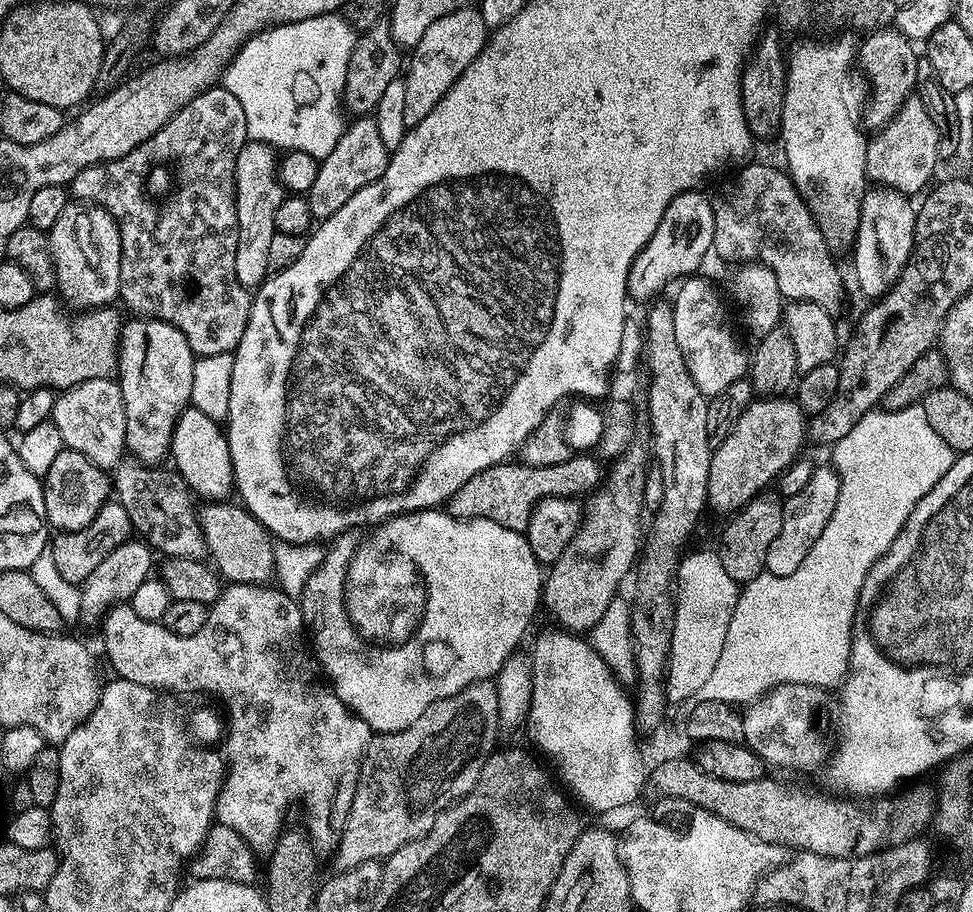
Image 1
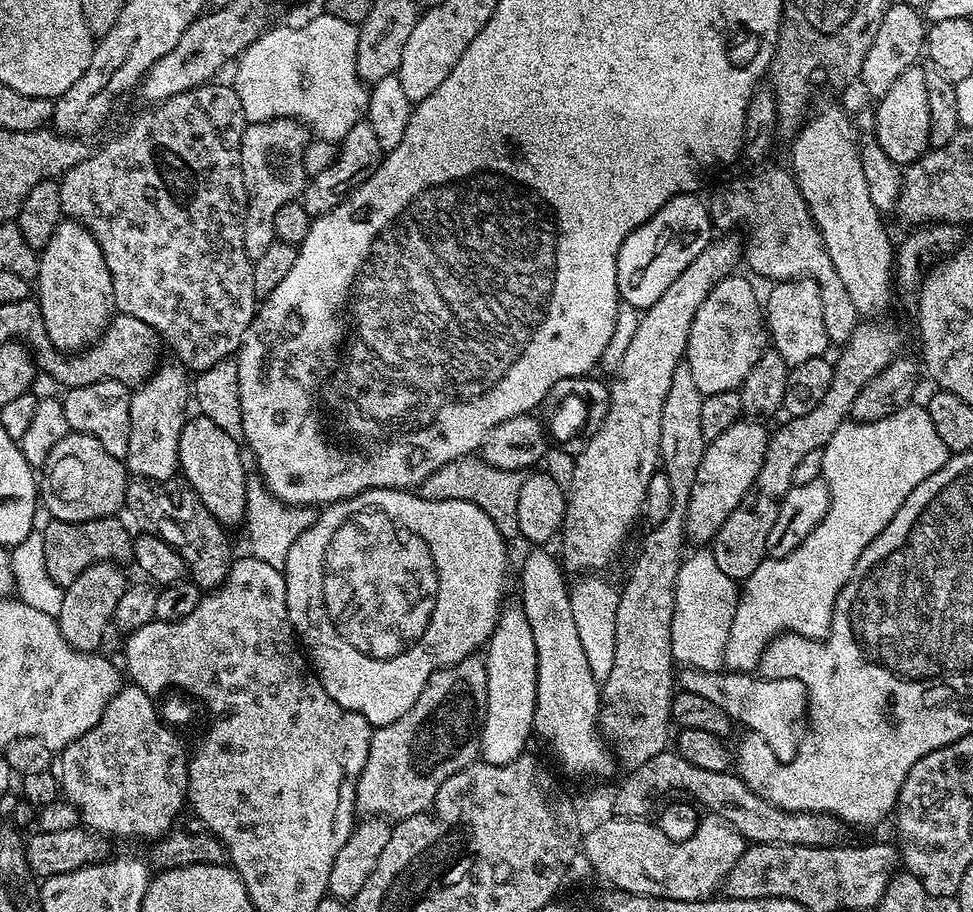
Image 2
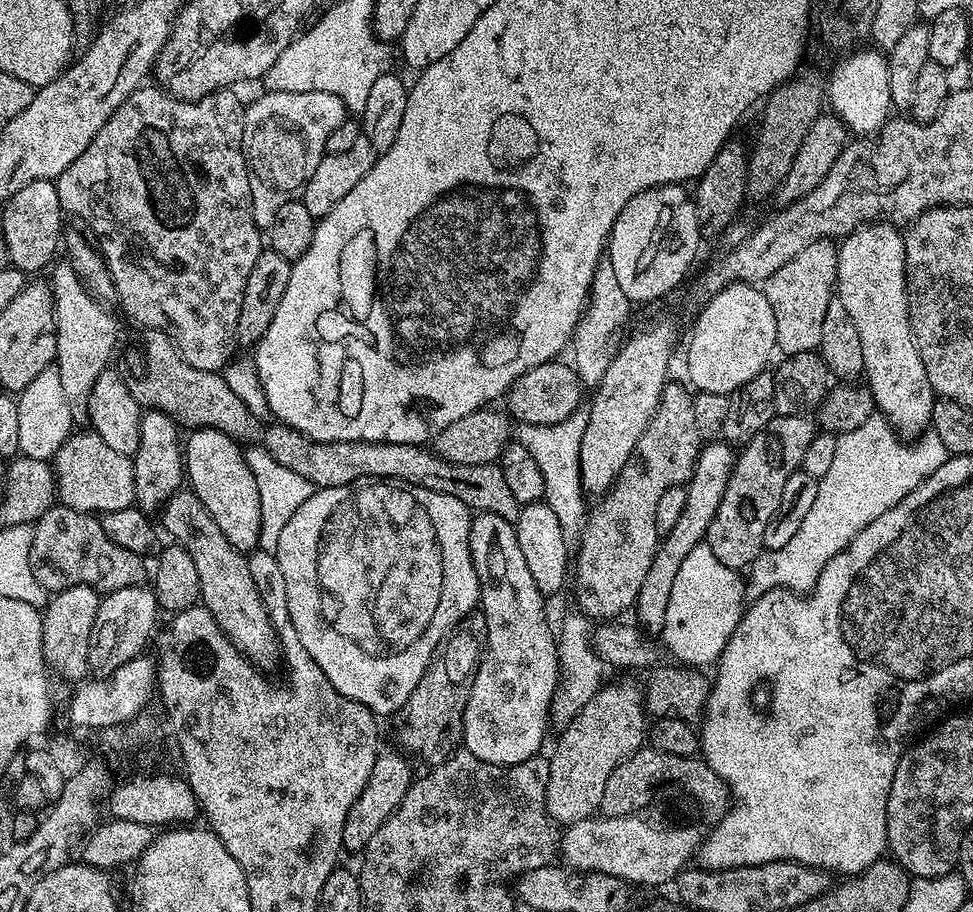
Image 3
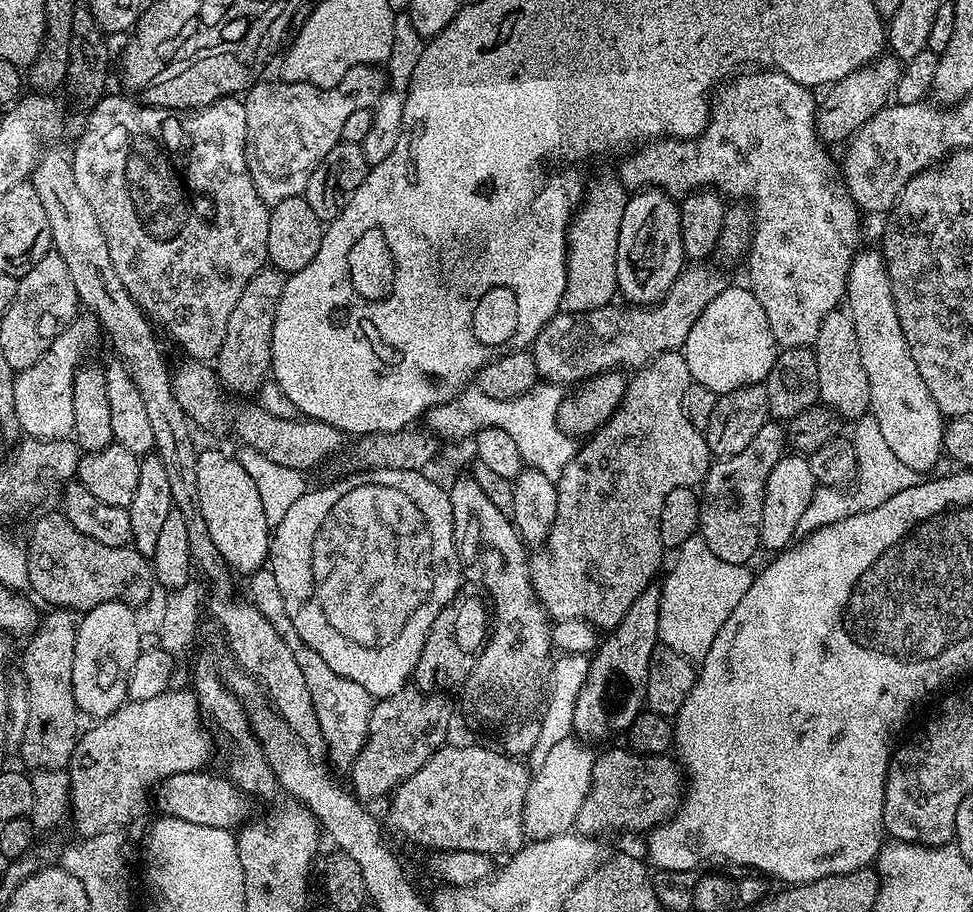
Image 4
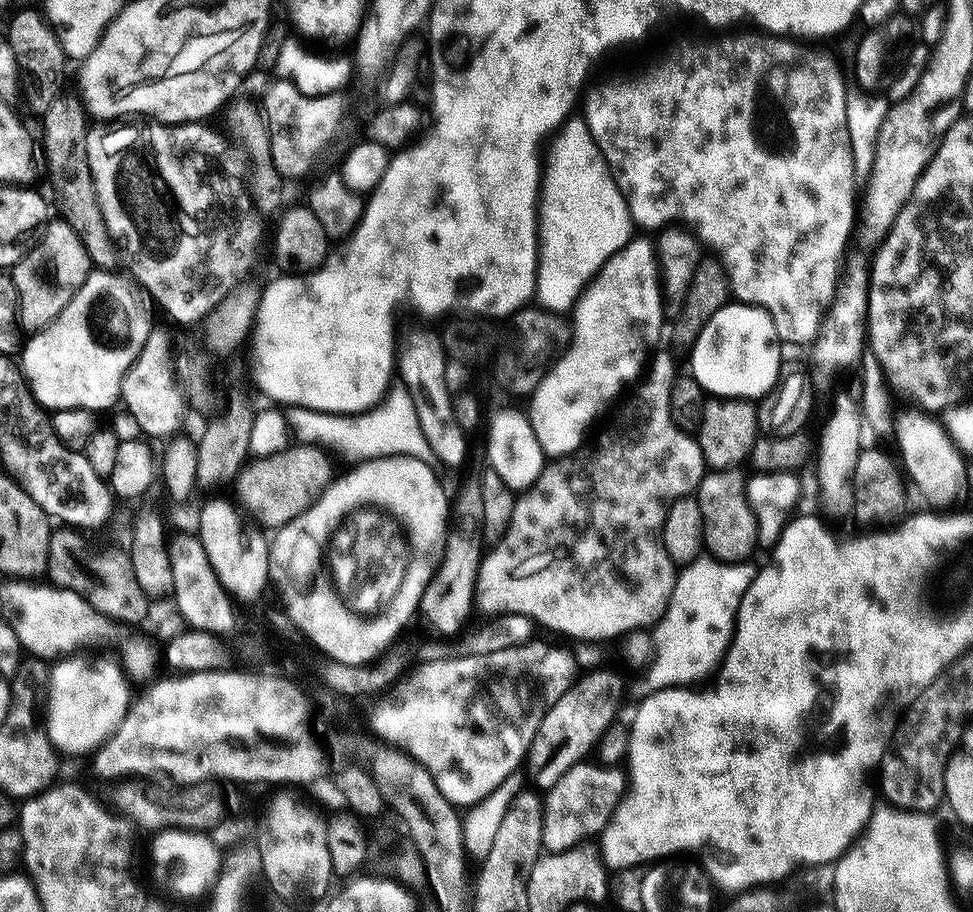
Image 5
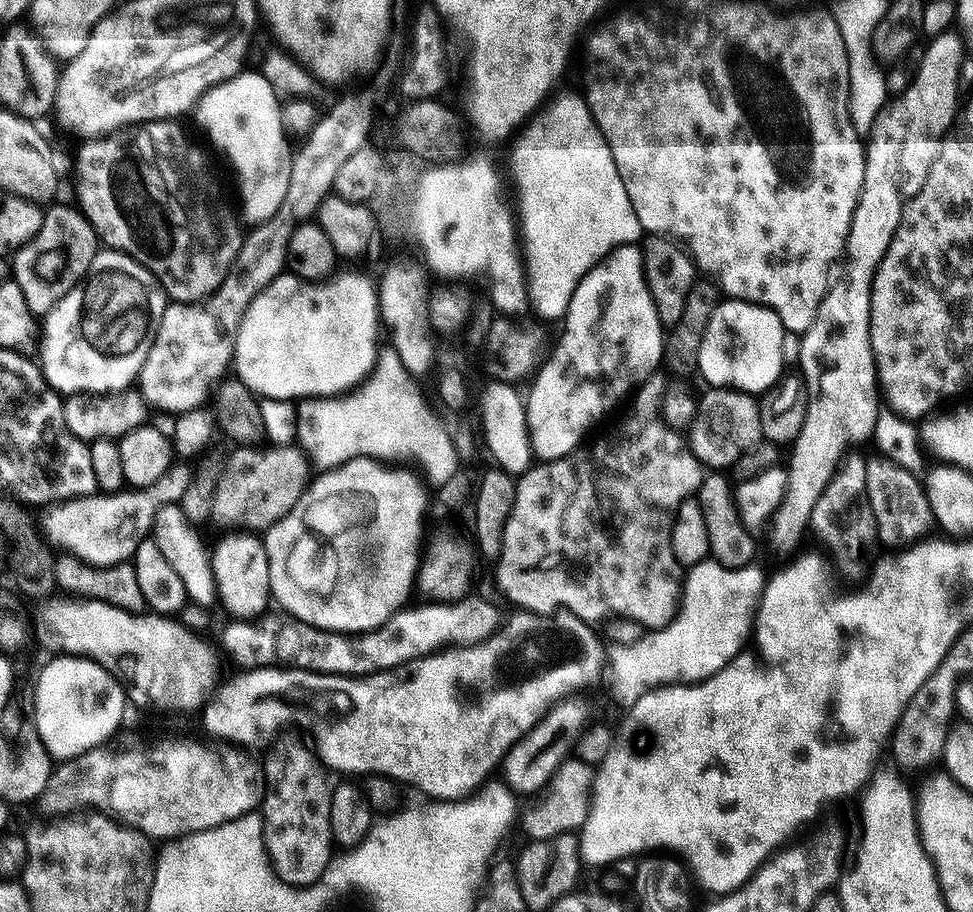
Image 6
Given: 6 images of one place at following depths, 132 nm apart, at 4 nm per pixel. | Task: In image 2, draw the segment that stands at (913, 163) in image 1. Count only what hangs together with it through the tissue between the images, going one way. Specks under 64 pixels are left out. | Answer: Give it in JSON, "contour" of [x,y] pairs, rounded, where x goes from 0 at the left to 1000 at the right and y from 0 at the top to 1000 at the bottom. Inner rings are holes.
{"contour":[[[938,72],[927,77],[923,86],[919,86],[919,94],[911,99],[911,103],[898,118],[899,157],[922,182],[932,182],[946,174],[955,166],[956,159],[956,112],[952,107],[952,81],[950,75]]]}

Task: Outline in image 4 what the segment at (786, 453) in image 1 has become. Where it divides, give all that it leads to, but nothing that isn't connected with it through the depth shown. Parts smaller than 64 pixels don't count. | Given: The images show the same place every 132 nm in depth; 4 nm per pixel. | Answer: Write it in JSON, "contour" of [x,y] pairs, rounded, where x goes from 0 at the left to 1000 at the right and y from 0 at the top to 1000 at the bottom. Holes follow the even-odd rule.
{"contour":[[[677,639],[667,640],[652,658],[652,664],[643,669],[639,682],[616,703],[615,714],[604,725],[604,738],[590,770],[588,802],[593,808],[601,813],[621,811],[629,802],[644,804],[652,787],[658,784],[662,772],[662,738],[678,696],[678,646]]]}

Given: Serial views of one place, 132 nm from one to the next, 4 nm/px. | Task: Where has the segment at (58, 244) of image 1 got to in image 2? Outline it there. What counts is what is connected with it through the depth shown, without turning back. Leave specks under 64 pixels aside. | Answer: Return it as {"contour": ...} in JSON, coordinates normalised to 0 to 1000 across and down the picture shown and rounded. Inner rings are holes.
{"contour":[[[69,239],[63,240],[40,282],[35,325],[41,336],[47,366],[61,386],[85,386],[111,361],[117,345],[119,328],[113,296],[109,296],[109,283],[105,283],[105,274],[95,253]]]}

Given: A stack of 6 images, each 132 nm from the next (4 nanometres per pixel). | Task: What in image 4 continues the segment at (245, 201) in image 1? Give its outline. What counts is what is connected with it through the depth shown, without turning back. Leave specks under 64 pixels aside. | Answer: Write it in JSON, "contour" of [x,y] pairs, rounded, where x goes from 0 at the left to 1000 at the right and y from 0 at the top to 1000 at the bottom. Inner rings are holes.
{"contour":[[[369,70],[342,96],[301,92],[291,86],[285,92],[260,91],[250,106],[253,121],[253,151],[257,163],[255,185],[271,223],[279,226],[299,215],[311,215],[319,191],[339,164],[350,157],[351,138],[364,121],[382,118],[395,104],[392,76]]]}

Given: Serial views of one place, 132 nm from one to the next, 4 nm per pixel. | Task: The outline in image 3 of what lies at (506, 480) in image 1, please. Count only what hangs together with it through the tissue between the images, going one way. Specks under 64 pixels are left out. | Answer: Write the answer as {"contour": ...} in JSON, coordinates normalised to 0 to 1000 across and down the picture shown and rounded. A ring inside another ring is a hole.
{"contour":[[[287,463],[281,466],[271,478],[270,490],[295,515],[302,516],[326,536],[351,537],[356,532],[380,522],[387,526],[423,531],[428,535],[437,535],[450,542],[462,542],[462,546],[471,546],[471,550],[480,553],[482,558],[493,564],[511,566],[523,572],[529,572],[533,568],[536,555],[525,542],[513,508],[491,511],[468,509],[458,507],[445,495],[438,496],[440,493],[437,490],[423,487],[326,487]]]}

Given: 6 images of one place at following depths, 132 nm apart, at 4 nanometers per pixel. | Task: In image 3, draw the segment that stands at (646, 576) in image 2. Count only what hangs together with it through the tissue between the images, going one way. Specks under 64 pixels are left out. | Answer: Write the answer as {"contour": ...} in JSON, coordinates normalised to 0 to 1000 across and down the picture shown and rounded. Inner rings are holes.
{"contour":[[[637,746],[634,750],[622,749],[618,752],[604,770],[583,791],[584,799],[576,807],[571,821],[565,825],[563,839],[563,861],[559,872],[559,884],[564,896],[572,905],[585,906],[596,899],[614,894],[619,871],[623,866],[623,853],[627,853],[629,845],[640,833],[651,829],[664,816],[664,804],[668,797],[667,786],[664,784],[662,754],[654,751],[650,746]]]}

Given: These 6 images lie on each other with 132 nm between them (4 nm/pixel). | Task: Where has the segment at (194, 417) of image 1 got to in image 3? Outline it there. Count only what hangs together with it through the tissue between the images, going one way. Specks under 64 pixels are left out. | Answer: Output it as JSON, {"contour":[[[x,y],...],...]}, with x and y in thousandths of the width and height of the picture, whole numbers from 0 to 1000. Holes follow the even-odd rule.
{"contour":[[[202,469],[192,479],[187,503],[191,526],[196,538],[216,559],[216,568],[224,572],[228,586],[236,590],[236,599],[255,607],[265,598],[269,577],[269,553],[266,549],[265,532],[257,511],[254,510],[249,491],[239,479],[219,469]]]}

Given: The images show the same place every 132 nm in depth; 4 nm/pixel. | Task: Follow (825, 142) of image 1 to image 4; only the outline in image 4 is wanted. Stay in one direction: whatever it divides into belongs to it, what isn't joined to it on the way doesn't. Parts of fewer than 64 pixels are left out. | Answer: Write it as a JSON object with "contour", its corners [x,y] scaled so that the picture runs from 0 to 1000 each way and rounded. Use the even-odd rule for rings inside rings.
{"contour":[[[881,275],[872,298],[872,318],[869,321],[869,338],[880,355],[882,379],[886,388],[886,401],[890,401],[892,424],[896,431],[894,455],[906,467],[906,480],[911,480],[911,489],[923,498],[923,507],[931,507],[935,515],[943,520],[954,520],[958,512],[965,507],[970,496],[971,457],[966,446],[960,441],[956,428],[952,428],[952,419],[948,419],[948,410],[939,401],[939,393],[933,383],[927,357],[923,353],[921,337],[917,330],[917,315],[913,304],[913,291],[903,275]]]}

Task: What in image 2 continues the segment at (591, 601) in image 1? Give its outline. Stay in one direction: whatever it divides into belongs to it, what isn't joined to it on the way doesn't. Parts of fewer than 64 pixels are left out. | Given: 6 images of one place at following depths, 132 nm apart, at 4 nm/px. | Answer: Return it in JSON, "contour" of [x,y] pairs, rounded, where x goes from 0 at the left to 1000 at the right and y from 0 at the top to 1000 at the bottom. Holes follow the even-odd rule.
{"contour":[[[740,257],[731,263],[689,309],[684,322],[676,327],[668,337],[661,339],[656,362],[652,362],[652,372],[647,374],[647,380],[639,393],[639,401],[631,410],[633,418],[627,421],[627,450],[619,467],[614,474],[607,475],[596,497],[591,497],[586,521],[588,527],[583,529],[583,553],[578,578],[580,588],[580,612],[578,618],[585,628],[608,629],[613,623],[621,623],[633,610],[633,604],[641,596],[650,573],[660,566],[664,537],[668,533],[668,524],[676,516],[678,509],[678,464],[680,463],[680,441],[684,441],[684,432],[689,428],[689,419],[693,414],[693,406],[704,394],[707,384],[707,367],[709,357],[717,342],[717,336],[726,329],[730,318],[738,314],[740,307],[753,302],[756,294],[763,289],[763,263],[756,257]]]}

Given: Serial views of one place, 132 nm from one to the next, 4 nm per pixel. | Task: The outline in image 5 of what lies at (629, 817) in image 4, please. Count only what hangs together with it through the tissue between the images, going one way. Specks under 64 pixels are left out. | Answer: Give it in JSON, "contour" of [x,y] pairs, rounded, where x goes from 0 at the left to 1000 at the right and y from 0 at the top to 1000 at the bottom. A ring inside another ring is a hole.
{"contour":[[[597,836],[591,838],[586,844],[582,844],[582,849],[578,849],[578,853],[573,853],[573,857],[569,857],[569,862],[562,865],[558,874],[559,896],[557,897],[556,923],[560,935],[581,934],[584,930],[592,929],[593,925],[616,918],[621,908],[628,902],[633,886],[643,873],[643,851],[636,841],[622,840],[616,836],[604,837]]]}

